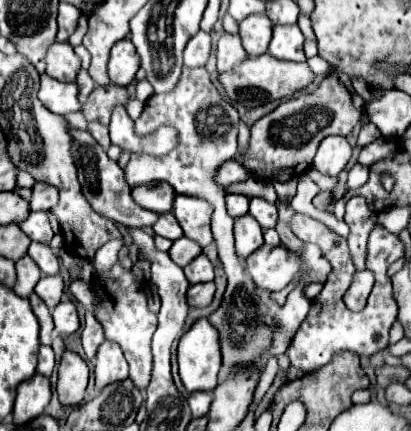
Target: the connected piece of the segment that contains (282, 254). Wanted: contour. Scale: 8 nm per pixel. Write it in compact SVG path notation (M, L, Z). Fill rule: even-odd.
M304 244L304 248L300 252L288 250L284 246L260 246L256 252L252 252L246 260L246 270L250 274L250 278L254 280L254 284L262 290L268 292L276 292L282 290L294 276L302 276L302 274L312 274L312 282L326 282L328 274L330 274L330 262L324 258L322 250L316 244Z

